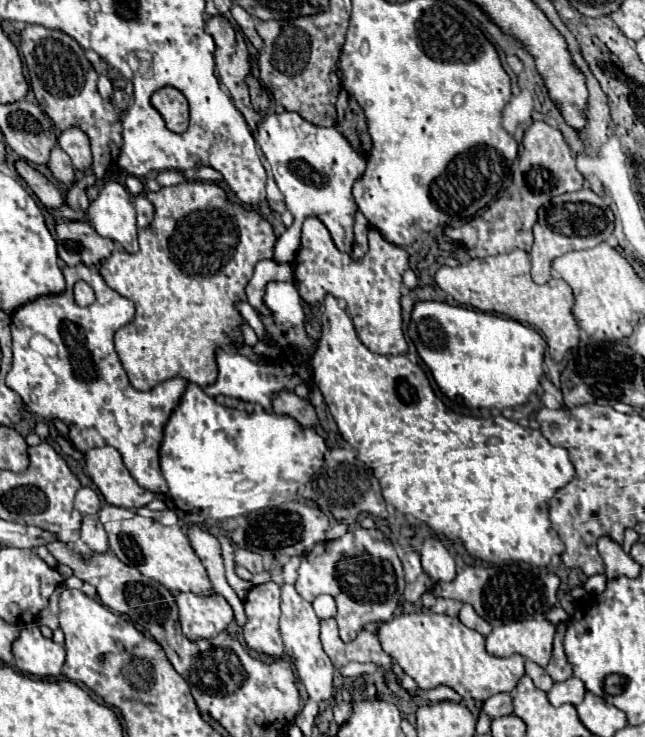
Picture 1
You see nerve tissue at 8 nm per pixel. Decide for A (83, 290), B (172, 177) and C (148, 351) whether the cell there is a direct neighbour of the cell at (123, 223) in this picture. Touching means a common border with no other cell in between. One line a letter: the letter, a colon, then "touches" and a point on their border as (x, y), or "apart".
A: apart
B: apart
C: touches (137, 243)

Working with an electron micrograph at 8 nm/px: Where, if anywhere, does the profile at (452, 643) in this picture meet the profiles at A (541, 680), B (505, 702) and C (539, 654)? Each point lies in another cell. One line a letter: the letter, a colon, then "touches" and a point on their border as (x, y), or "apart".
A: touches (524, 667)
B: touches (493, 695)
C: touches (498, 655)

